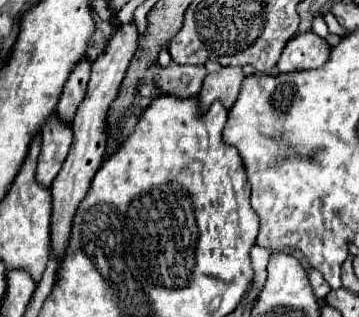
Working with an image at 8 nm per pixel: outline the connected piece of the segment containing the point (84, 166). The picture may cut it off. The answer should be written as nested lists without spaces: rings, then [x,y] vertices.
[[[131,21],[129,25],[123,25],[117,29],[117,33],[111,37],[111,41],[107,43],[107,47],[103,49],[103,53],[97,57],[97,61],[91,67],[91,79],[87,85],[87,95],[81,101],[81,107],[77,109],[77,115],[73,119],[73,143],[69,149],[69,155],[57,175],[57,179],[51,185],[51,193],[53,193],[53,217],[51,217],[51,235],[53,235],[53,243],[51,249],[55,253],[59,253],[63,257],[65,247],[69,243],[69,231],[71,231],[71,223],[73,223],[73,215],[81,203],[81,199],[85,197],[91,179],[97,171],[97,167],[103,163],[105,159],[105,149],[107,149],[107,113],[109,107],[113,103],[113,99],[117,97],[119,85],[125,77],[125,71],[129,67],[129,61],[137,49],[137,27]]]

